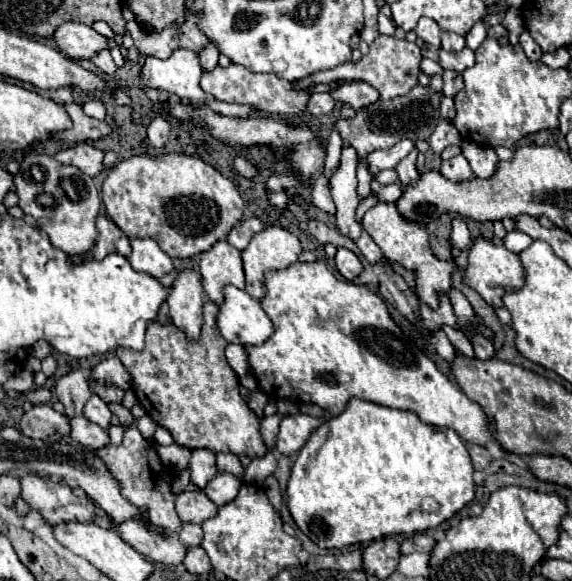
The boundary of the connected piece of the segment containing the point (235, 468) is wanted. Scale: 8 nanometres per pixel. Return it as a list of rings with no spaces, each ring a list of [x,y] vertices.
[[[218,452],[216,454],[216,466],[218,466],[220,472],[230,472],[230,474],[234,474],[240,480],[244,476],[244,466],[240,464],[238,456],[234,456],[230,452]]]

